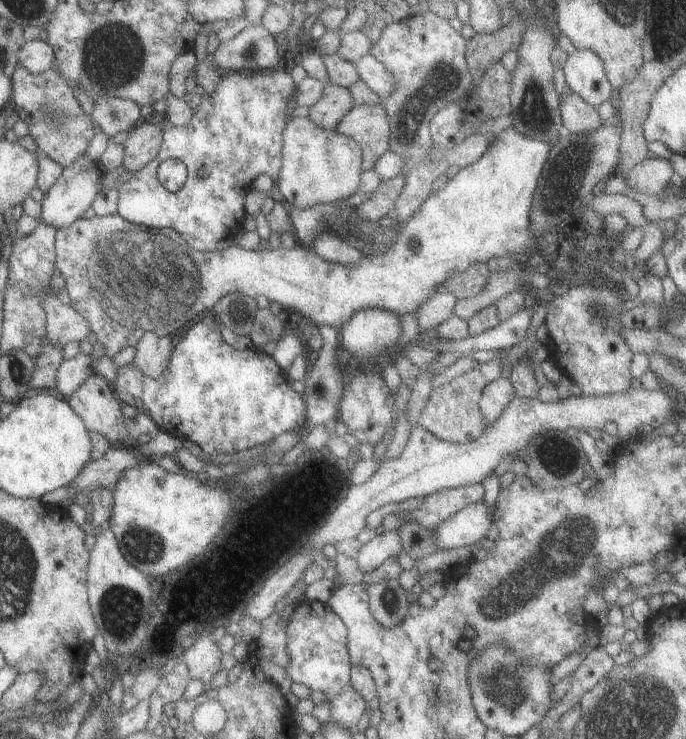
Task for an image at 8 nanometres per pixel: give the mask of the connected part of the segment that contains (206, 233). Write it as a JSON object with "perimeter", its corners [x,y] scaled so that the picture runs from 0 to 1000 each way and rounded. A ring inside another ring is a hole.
{"perimeter":[[[415,88],[367,99],[334,96],[308,129],[293,130],[280,168],[254,171],[239,161],[232,207],[173,252],[171,288],[213,309],[251,310],[287,340],[310,340],[318,327],[344,319],[356,311],[356,273],[367,246],[385,234],[397,244],[405,241],[411,183],[427,145],[420,133],[430,122]],[[242,215],[264,217],[273,225],[271,246],[254,260],[242,257],[229,240],[227,230]]]}

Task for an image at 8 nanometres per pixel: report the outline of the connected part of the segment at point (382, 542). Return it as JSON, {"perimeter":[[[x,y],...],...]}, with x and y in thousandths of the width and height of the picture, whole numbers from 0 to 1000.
{"perimeter":[[[577,710],[563,713],[558,723],[548,724],[539,733],[526,739],[519,750],[517,760],[528,774],[545,771],[557,759],[569,752],[579,752],[587,747],[586,733]]]}

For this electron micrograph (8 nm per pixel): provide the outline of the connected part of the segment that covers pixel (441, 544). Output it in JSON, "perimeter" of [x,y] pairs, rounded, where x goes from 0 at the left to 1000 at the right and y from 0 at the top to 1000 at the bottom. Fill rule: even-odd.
{"perimeter":[[[706,678],[672,687],[633,716],[638,744],[656,744],[694,735],[708,727],[719,705],[719,693]]]}

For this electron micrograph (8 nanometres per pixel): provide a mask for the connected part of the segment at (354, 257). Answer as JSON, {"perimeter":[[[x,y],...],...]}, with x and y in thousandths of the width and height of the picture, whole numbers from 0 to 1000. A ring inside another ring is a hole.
{"perimeter":[[[466,317],[455,325],[453,334],[458,341],[477,352],[493,357],[522,357],[529,344],[516,333],[510,333],[504,325],[499,325],[496,319],[484,319],[484,317]]]}

